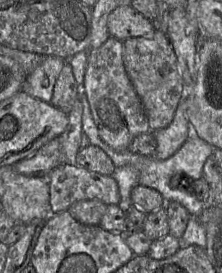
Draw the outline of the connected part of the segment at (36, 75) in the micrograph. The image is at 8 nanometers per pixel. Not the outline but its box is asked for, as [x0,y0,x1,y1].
[21,56,67,103]

